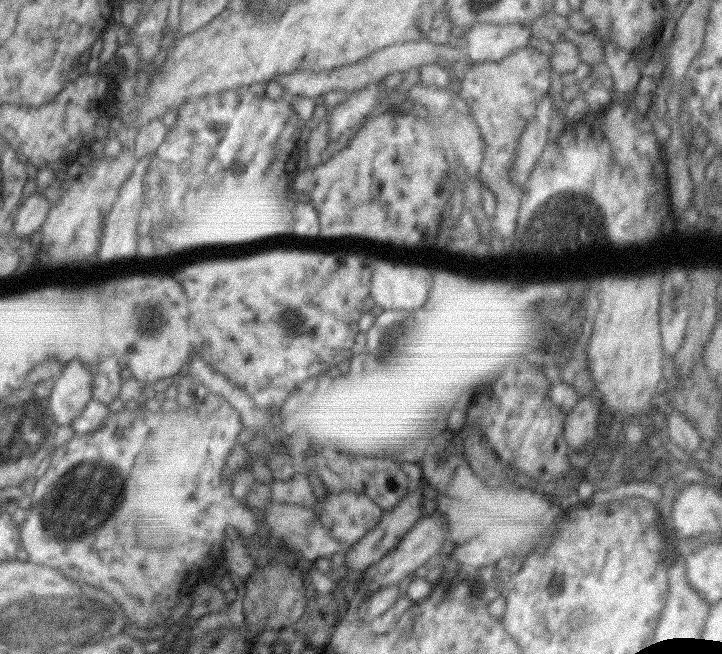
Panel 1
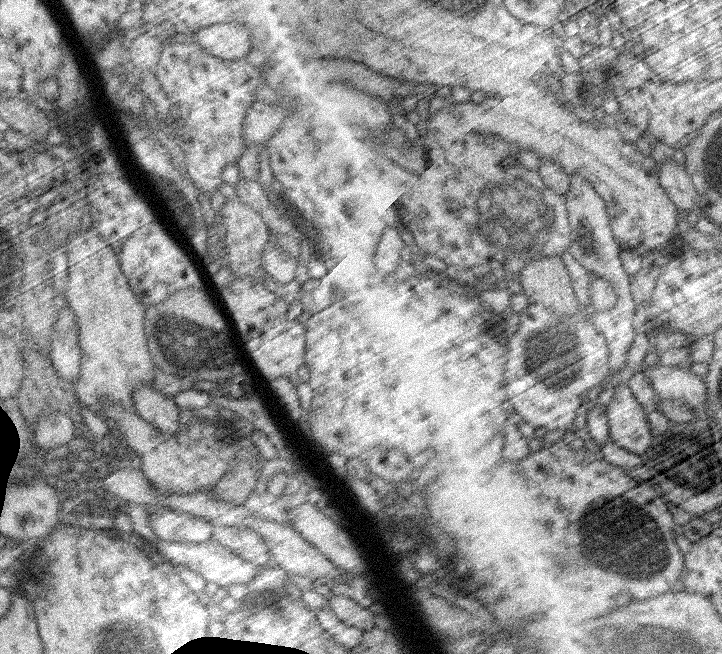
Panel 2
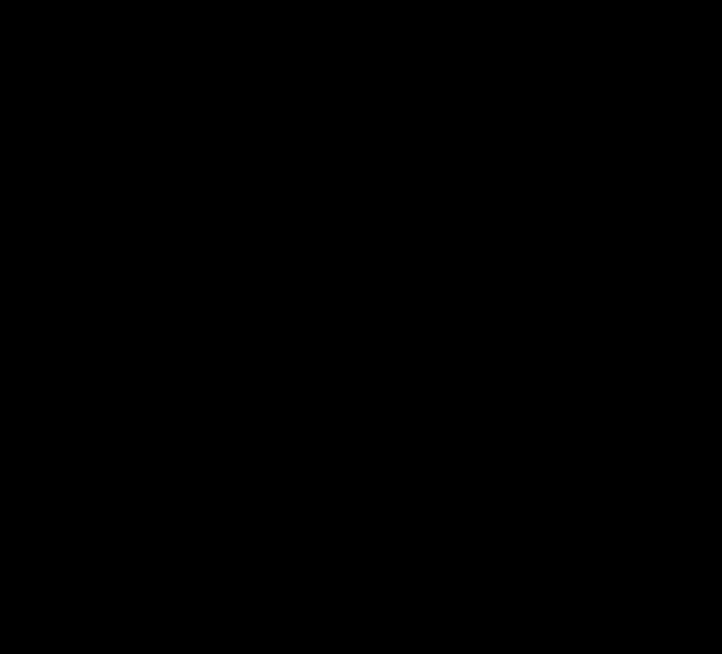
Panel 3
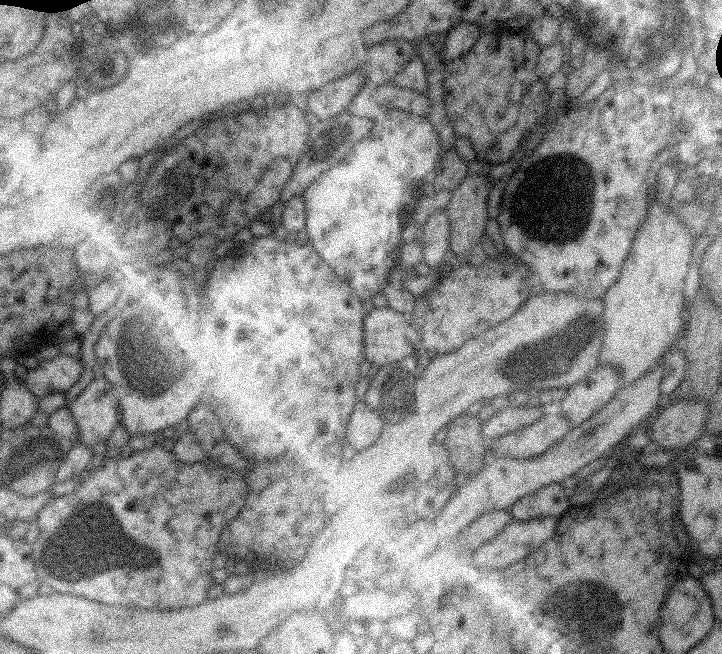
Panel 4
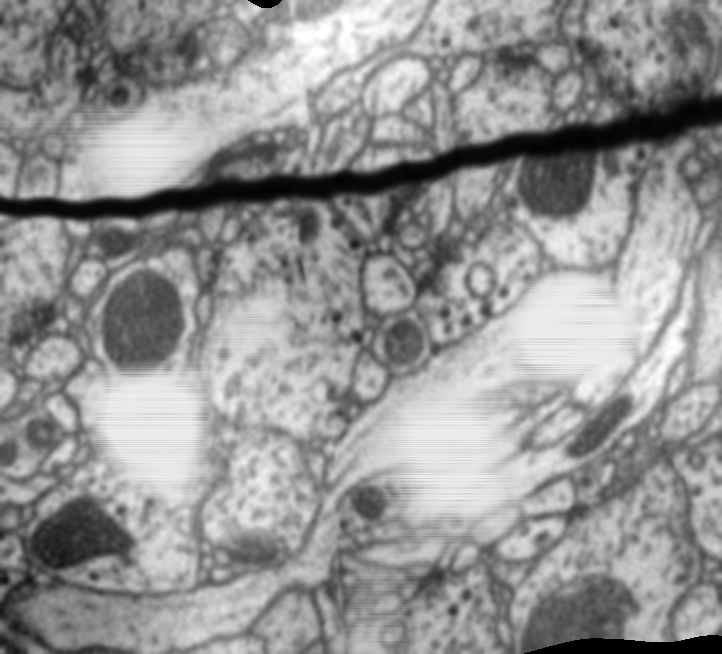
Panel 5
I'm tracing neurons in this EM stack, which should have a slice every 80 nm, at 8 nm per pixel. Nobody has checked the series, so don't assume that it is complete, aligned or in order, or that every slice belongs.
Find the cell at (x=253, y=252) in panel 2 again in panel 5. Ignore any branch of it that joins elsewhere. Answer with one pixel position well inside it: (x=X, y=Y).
(x=475, y=184)

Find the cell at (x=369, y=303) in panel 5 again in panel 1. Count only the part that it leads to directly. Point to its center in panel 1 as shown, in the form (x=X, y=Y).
(x=400, y=282)

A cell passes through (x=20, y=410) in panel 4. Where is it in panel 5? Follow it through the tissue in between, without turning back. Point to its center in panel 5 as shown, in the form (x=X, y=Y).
(x=0, y=388)

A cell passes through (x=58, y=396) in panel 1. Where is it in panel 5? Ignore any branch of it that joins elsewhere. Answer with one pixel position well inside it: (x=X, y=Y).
(x=88, y=388)

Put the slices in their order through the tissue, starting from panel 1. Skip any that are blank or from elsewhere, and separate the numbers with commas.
1, 2, 4, 5

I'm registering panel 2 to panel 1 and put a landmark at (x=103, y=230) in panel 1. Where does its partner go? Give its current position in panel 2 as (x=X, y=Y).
(x=606, y=207)

